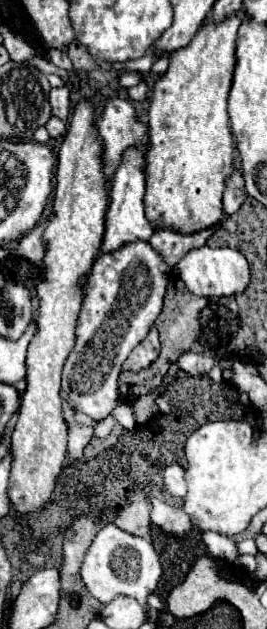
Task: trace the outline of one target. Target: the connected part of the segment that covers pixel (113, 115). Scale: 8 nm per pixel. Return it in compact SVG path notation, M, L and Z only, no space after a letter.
M113 98L105 104L103 118L97 122L101 138L105 142L105 168L111 178L121 162L121 154L131 144L147 148L147 124L135 114L135 108L121 98Z

